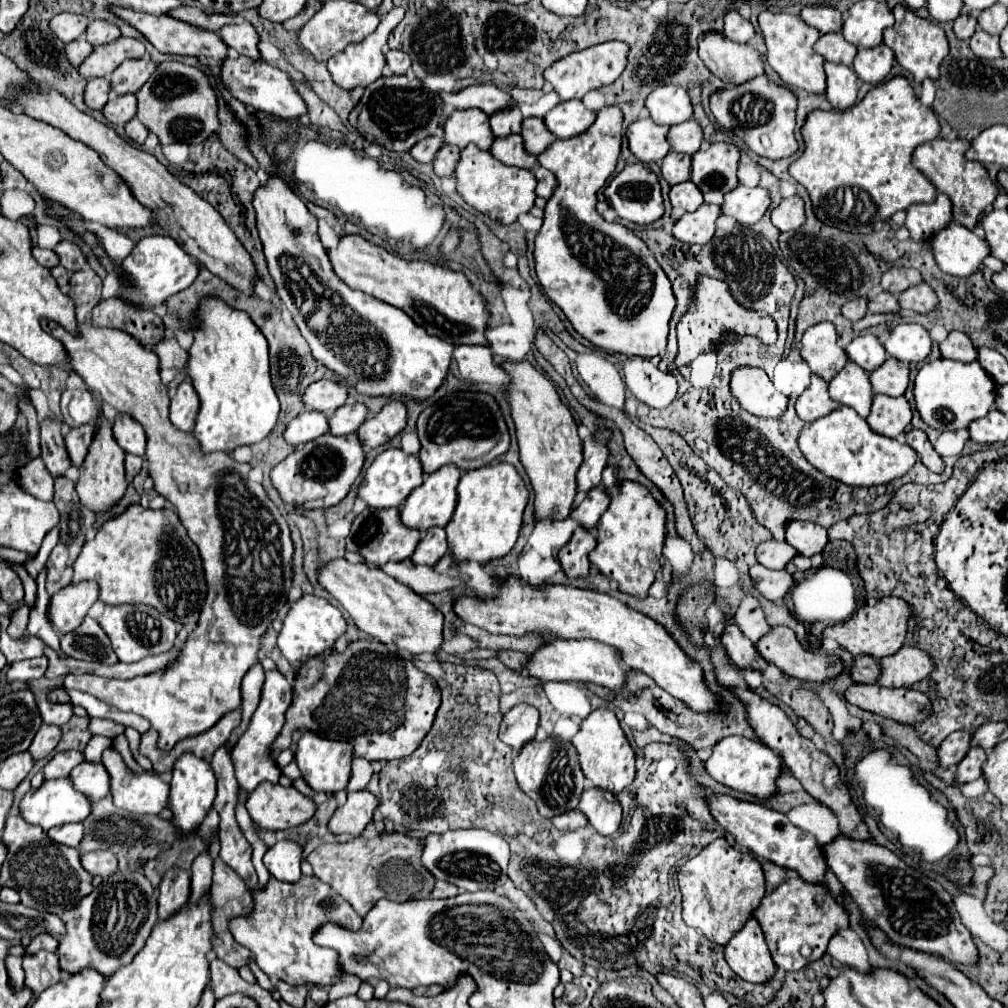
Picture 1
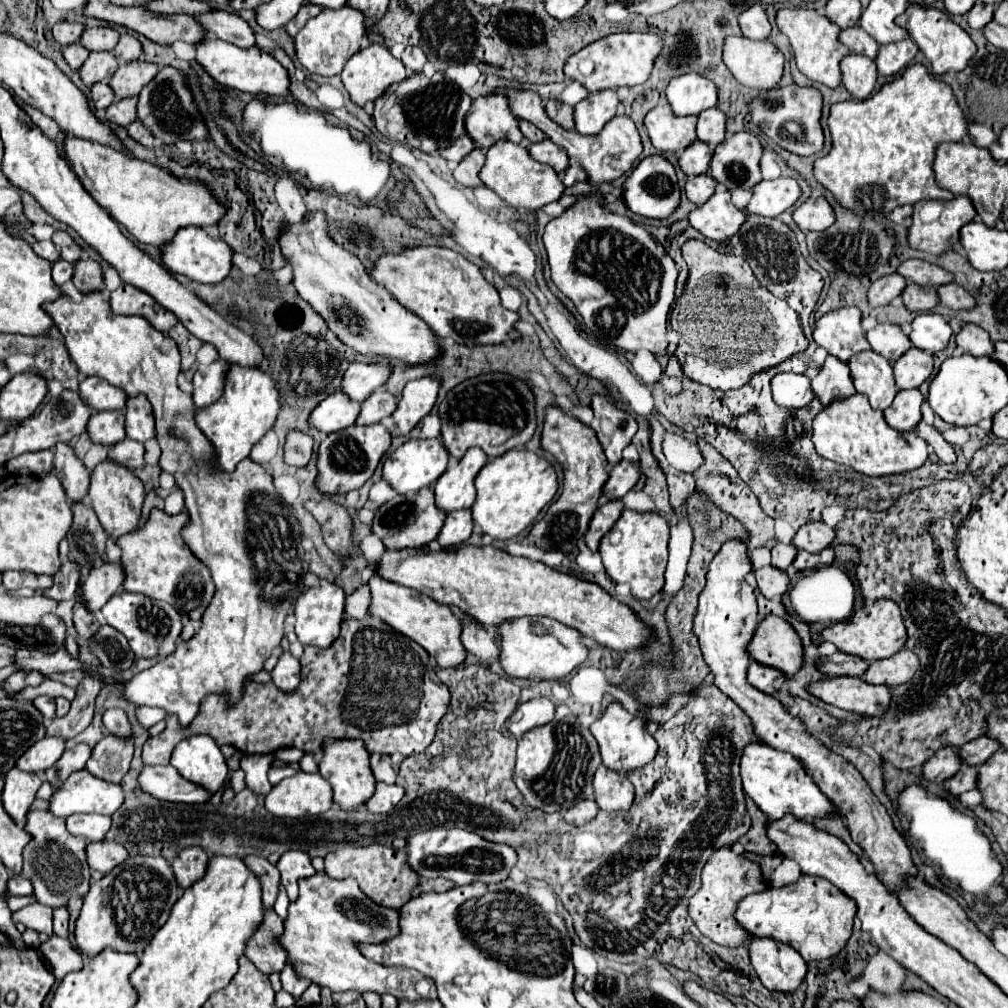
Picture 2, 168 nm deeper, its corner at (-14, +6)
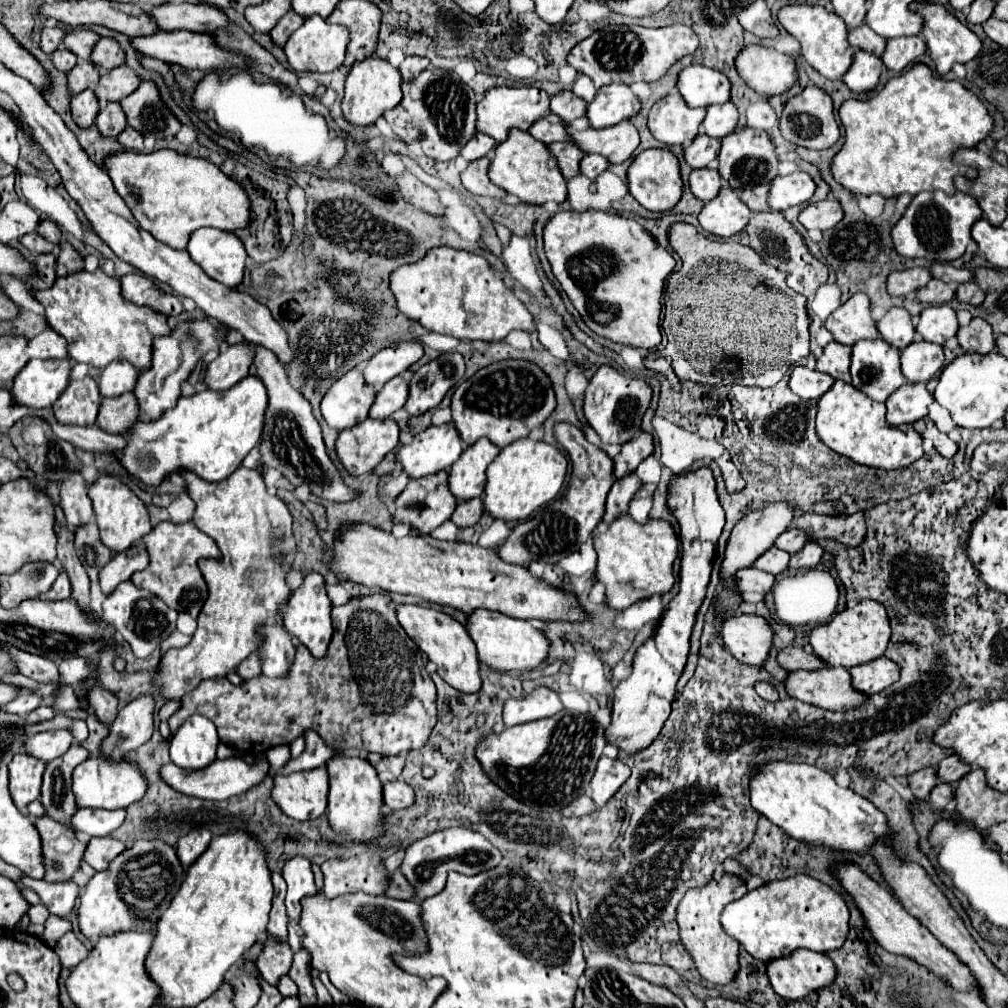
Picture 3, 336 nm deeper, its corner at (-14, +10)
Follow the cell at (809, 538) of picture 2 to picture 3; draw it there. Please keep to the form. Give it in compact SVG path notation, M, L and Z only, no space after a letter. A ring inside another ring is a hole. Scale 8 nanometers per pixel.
M786 530L776 538L776 546L788 554L794 554L798 550L802 550L802 546L808 542L806 534L800 530Z

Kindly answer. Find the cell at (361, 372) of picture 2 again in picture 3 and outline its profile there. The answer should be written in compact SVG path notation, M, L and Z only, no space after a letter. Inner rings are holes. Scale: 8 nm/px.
M396 342L370 358L368 366L364 368L364 378L368 384L380 390L388 380L402 374L414 362L418 362L422 354L424 346L420 342Z

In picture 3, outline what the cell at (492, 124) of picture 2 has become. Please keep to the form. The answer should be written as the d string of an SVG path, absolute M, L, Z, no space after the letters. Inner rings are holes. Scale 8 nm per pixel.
M498 86L486 92L484 100L478 102L478 132L490 134L498 144L508 138L510 128L528 130L536 120L548 118L552 114L550 110L550 96L544 90L522 86L522 88L510 88L510 86Z

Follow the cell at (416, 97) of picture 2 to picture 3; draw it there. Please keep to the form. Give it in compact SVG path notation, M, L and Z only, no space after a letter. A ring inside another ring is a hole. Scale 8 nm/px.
M428 68L410 82L402 82L404 98L394 108L384 112L392 130L402 136L406 144L418 146L426 156L446 162L460 154L462 146L476 134L476 96L460 78L450 78L440 68Z

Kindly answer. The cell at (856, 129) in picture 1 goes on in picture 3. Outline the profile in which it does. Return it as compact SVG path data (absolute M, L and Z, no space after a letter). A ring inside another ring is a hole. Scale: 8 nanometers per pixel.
M926 64L912 66L906 74L892 78L886 88L870 100L846 100L840 108L840 120L846 128L846 142L832 162L832 174L836 182L856 194L882 194L894 198L898 194L918 194L924 190L942 190L954 194L954 176L960 172L968 178L976 178L976 170L960 166L952 160L958 148L974 148L994 128L994 120L984 102L958 80L944 80L934 76Z

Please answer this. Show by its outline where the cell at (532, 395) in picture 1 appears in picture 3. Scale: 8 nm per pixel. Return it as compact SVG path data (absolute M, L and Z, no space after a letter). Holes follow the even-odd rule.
M566 422L556 424L554 436L572 458L572 478L568 482L566 494L560 500L556 500L550 506L550 510L542 510L526 524L520 522L512 528L504 544L498 548L498 556L508 564L528 566L534 560L546 564L558 564L568 554L576 552L592 536L594 528L602 520L606 494L616 480L612 472L614 470L612 460L600 448L590 444L584 432L572 424Z

